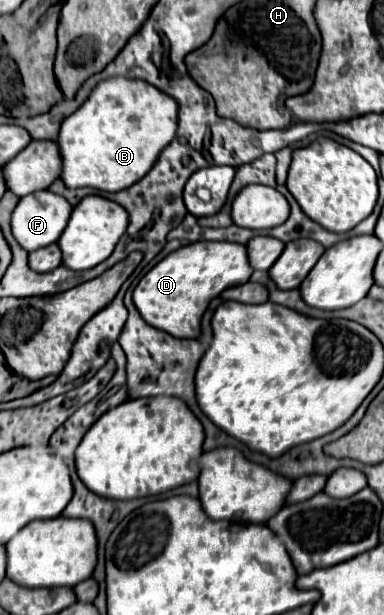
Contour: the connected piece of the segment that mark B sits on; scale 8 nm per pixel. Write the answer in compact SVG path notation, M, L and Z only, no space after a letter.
M110 77L100 81L86 99L86 103L62 121L62 129L58 135L58 147L62 157L60 179L68 189L92 187L108 193L116 193L120 189L134 185L152 169L160 151L174 139L176 113L178 113L176 101L146 81L126 77Z

